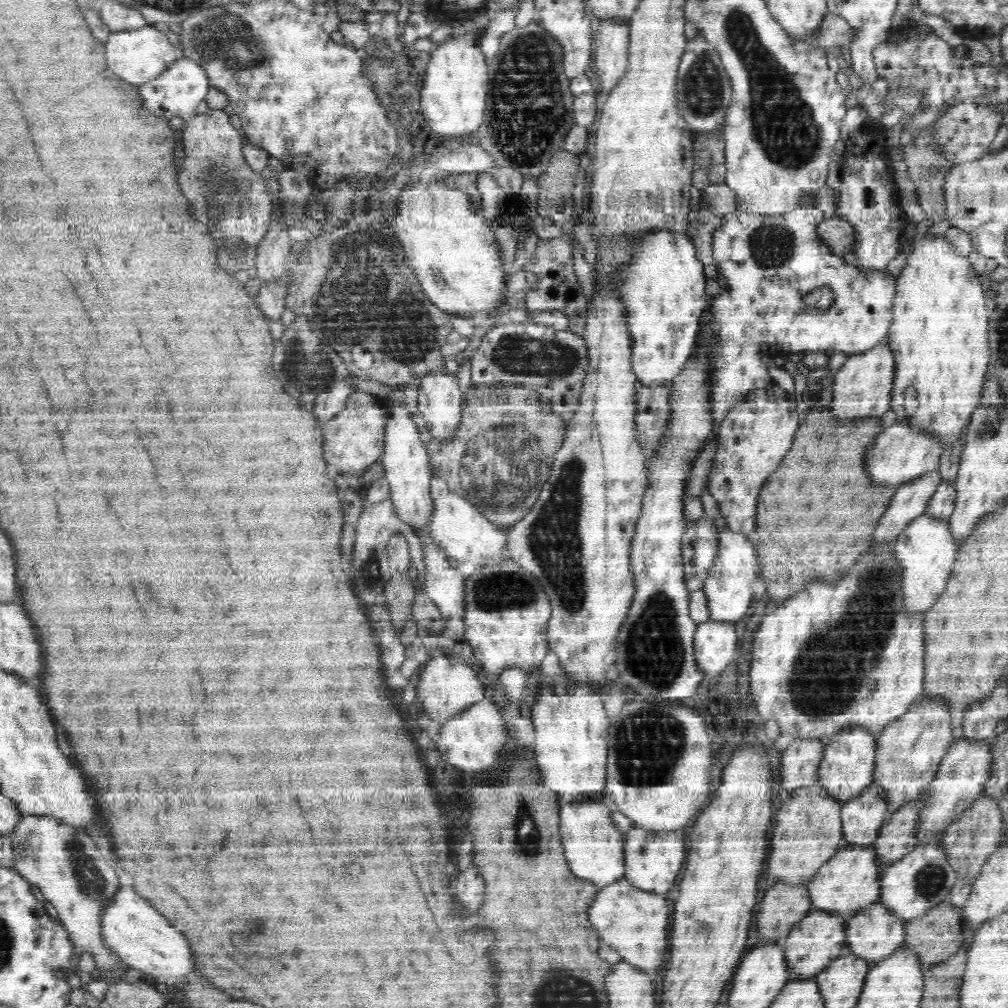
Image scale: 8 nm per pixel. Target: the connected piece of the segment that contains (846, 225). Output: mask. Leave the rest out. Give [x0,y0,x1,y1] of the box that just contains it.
[817,215,855,255]

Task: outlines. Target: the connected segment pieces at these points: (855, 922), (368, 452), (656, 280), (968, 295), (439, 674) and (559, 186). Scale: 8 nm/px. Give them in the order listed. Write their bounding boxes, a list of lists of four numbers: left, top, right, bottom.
[[847,900,907,964],[324,392,392,472],[624,231,709,390],[886,233,991,445],[417,655,484,724],[538,148,580,206]]

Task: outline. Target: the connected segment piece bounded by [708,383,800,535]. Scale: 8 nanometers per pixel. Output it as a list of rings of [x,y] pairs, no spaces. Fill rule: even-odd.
[[[771,383],[766,387],[746,392],[740,401],[732,404],[725,414],[723,423],[720,424],[717,451],[709,473],[708,489],[714,500],[719,503],[719,512],[723,514],[725,527],[736,534],[754,534],[758,528],[756,526],[758,524],[758,508],[756,508],[758,494],[764,482],[768,480],[768,476],[780,466],[783,458],[789,453],[796,430],[800,426],[796,402],[798,400],[792,399],[779,385]]]

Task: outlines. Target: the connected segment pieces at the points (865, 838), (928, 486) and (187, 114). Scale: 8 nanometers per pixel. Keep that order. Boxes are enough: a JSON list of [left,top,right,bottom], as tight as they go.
[[841,782,891,844],[873,467,942,543],[140,56,211,121]]

